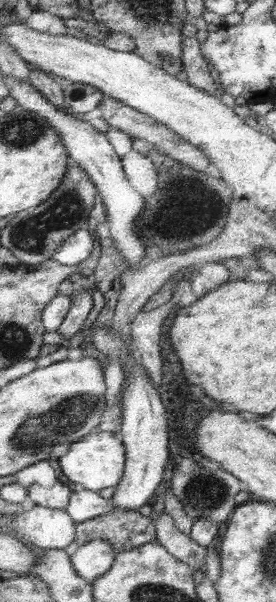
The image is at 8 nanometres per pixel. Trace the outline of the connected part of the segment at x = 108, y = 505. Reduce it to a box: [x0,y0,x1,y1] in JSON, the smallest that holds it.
[65,489,116,523]

